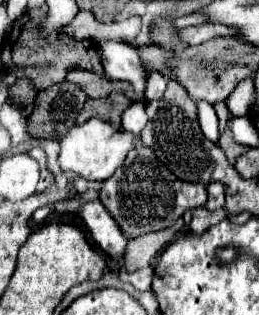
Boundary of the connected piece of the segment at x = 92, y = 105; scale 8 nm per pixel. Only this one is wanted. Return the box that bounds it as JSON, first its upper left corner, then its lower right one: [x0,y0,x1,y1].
[77,92,131,124]

